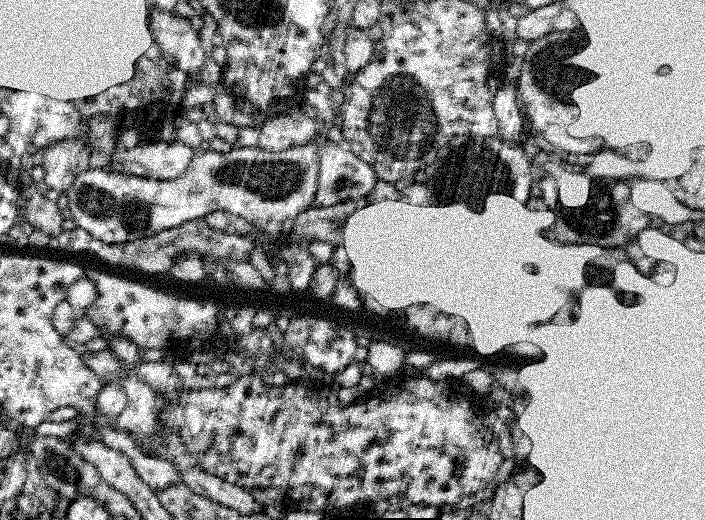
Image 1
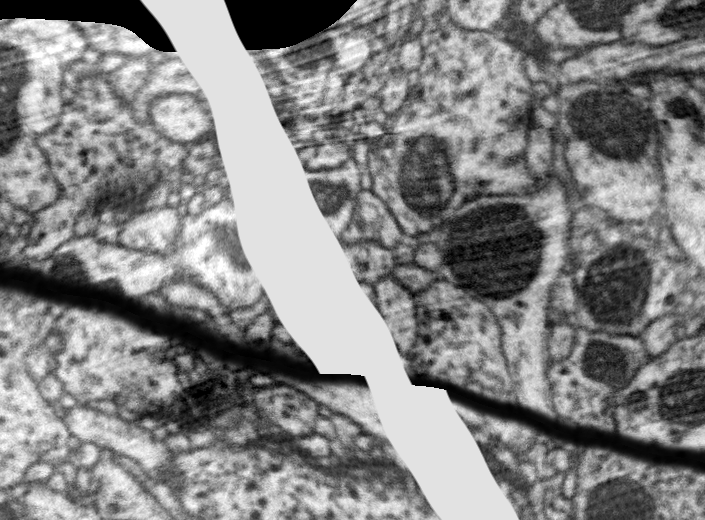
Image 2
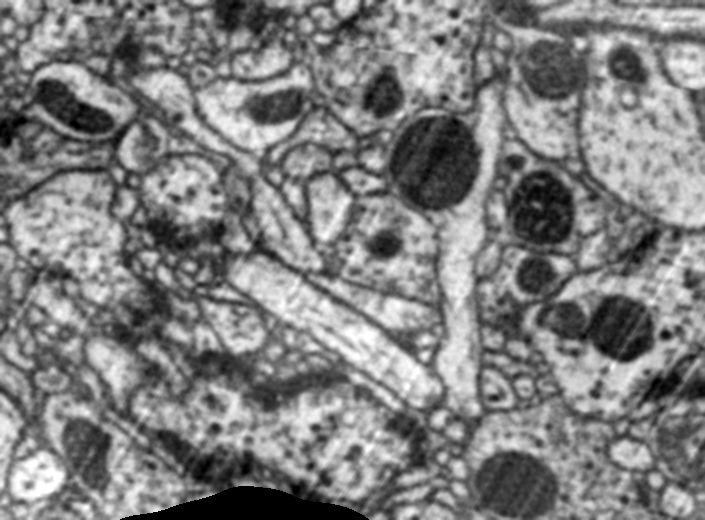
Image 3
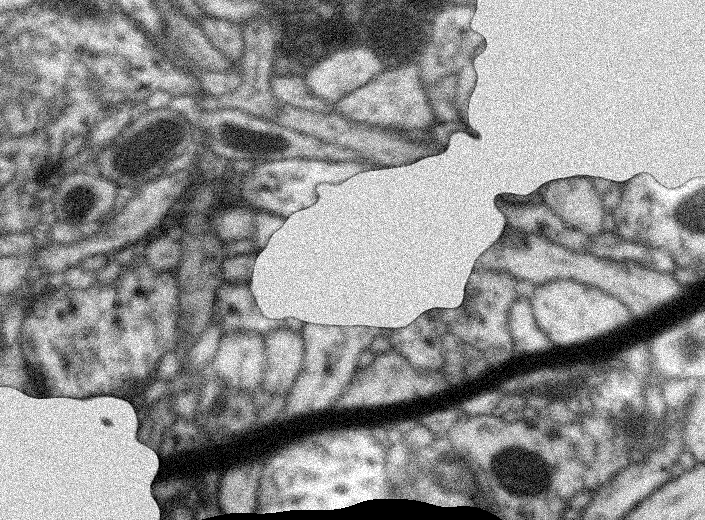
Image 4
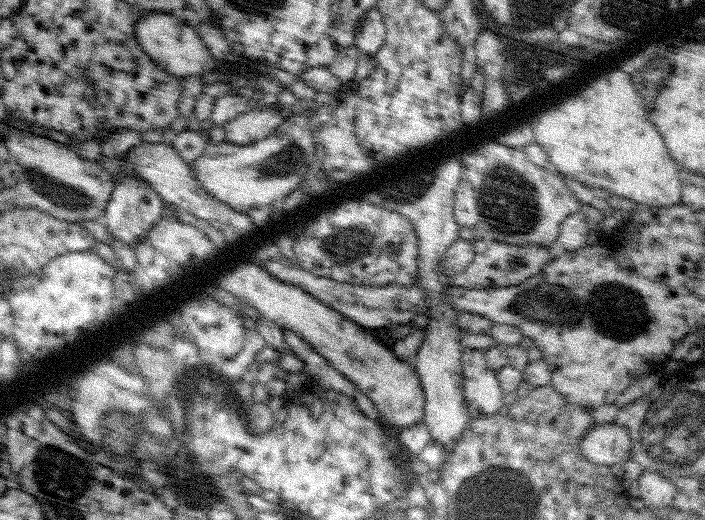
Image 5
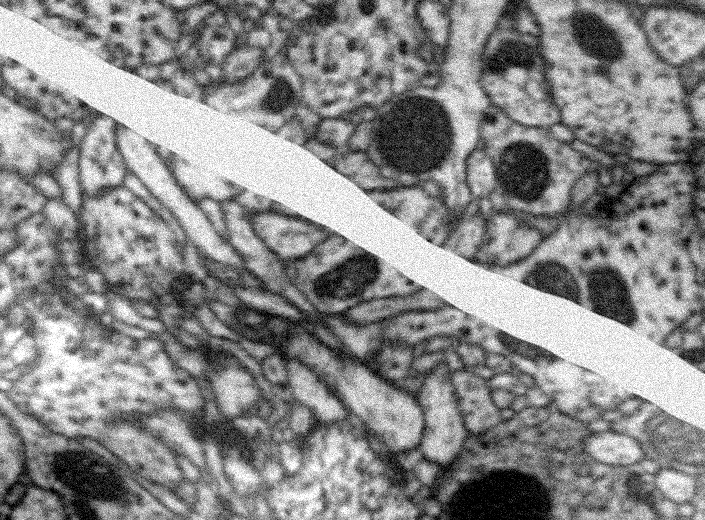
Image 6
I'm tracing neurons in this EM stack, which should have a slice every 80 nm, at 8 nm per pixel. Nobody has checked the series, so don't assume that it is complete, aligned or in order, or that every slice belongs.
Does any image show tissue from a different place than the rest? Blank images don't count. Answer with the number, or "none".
4

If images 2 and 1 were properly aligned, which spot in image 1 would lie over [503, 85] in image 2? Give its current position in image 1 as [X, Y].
[471, 40]

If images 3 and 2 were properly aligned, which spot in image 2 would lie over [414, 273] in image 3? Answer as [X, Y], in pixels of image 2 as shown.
[490, 363]

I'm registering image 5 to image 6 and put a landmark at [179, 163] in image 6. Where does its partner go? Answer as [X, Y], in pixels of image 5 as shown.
[218, 170]

